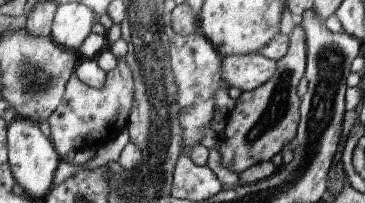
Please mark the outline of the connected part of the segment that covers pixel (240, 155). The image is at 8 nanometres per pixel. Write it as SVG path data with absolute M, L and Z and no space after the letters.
M297 22L293 32L291 32L290 42L288 43L288 52L276 62L276 71L273 72L271 79L266 81L260 88L253 91L243 91L239 100L236 102L235 109L227 117L227 127L221 134L221 162L224 168L230 170L237 175L245 172L254 165L264 161L271 161L283 150L283 146L289 144L295 134L297 134L297 126L299 125L299 98L297 98L297 84L305 74L305 36L301 22Z

